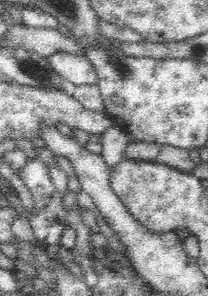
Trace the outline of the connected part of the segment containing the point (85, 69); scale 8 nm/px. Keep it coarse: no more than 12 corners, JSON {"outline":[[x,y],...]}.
{"outline":[[58,51],[46,60],[61,78],[78,85],[97,84],[84,55]]}

